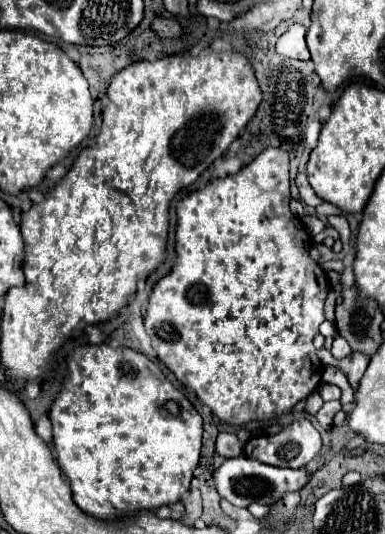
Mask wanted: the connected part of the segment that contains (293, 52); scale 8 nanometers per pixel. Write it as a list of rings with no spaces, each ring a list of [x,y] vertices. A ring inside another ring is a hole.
[[[292,24],[276,42],[276,52],[286,58],[310,60],[310,52],[306,48],[306,28],[302,24]]]

